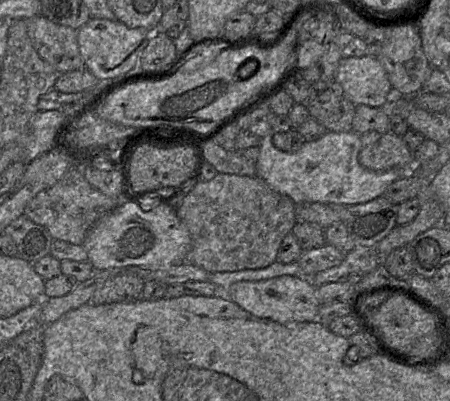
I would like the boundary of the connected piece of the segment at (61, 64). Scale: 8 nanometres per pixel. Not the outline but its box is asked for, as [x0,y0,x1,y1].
[25,16,85,74]

